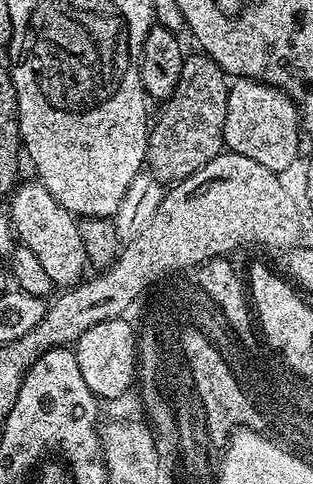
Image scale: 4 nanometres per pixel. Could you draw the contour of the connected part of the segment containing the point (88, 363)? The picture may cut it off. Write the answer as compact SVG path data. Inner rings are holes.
M119 318L100 322L100 326L92 326L92 330L84 330L72 351L80 366L80 374L84 374L84 382L88 382L88 390L92 390L99 401L114 400L122 396L130 387L135 387L138 375L138 341L136 328L129 324L129 319Z

